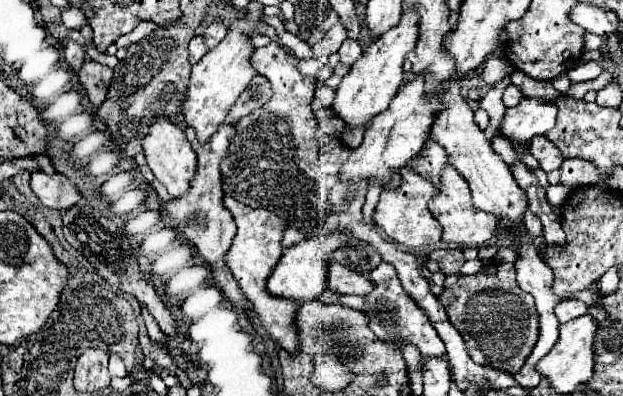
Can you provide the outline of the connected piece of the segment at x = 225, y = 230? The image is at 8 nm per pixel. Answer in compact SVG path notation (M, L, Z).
M222 124L206 144L200 144L196 134L194 134L194 128L186 128L186 138L188 142L192 144L194 152L198 154L198 170L194 174L194 180L192 180L192 188L188 194L184 194L182 198L178 200L172 200L172 202L164 202L162 206L162 212L164 216L168 218L168 226L176 228L176 232L180 232L192 246L196 246L196 252L200 256L204 256L204 264L210 266L212 270L212 276L214 276L214 284L224 292L224 296L240 306L240 308L248 308L248 302L238 286L238 282L234 282L234 276L230 274L226 262L224 262L224 256L232 244L232 238L236 234L236 224L234 224L234 218L232 214L224 208L222 204L222 198L224 198L224 192L222 192L222 174L220 174L220 160L226 158L228 154L228 146L230 146L230 138L234 136L234 130L236 130L236 124Z

